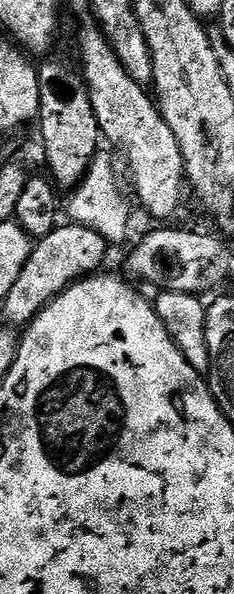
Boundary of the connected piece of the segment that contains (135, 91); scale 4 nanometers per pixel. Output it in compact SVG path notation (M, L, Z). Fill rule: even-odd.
M90 26L81 32L79 67L81 75L85 78L85 85L91 98L91 110L95 110L95 118L101 127L102 137L106 141L110 140L125 155L125 160L129 163L129 176L133 179L138 202L157 219L157 222L176 221L173 219L180 214L181 207L185 204L185 192L187 196L185 163L179 144L175 142L175 134L171 134L171 126L167 126L167 122L161 117L161 110L157 107L154 97L142 85L137 84L135 78L127 74L127 70L123 70L107 38L96 26Z

